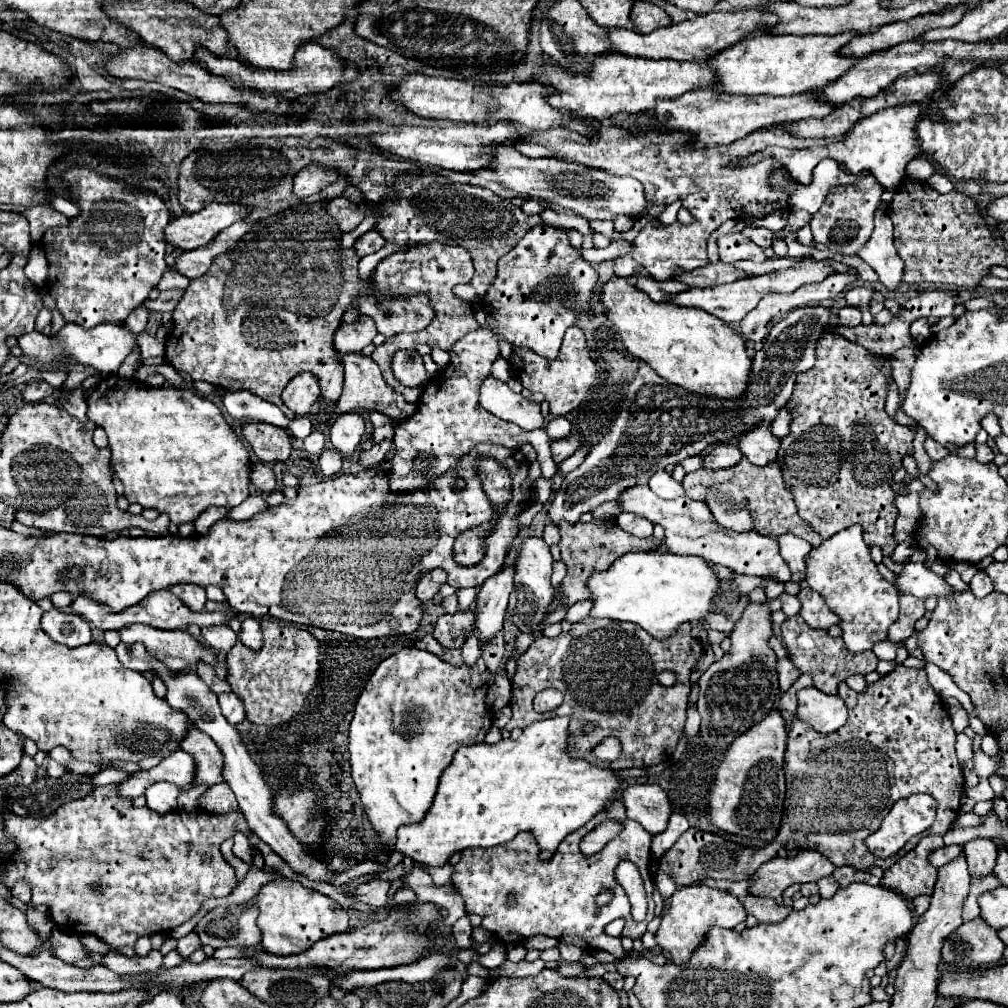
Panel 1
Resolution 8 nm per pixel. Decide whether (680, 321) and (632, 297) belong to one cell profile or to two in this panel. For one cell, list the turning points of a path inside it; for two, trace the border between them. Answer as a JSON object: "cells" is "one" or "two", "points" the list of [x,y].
{"cells":"one","points":[[656,315]]}

